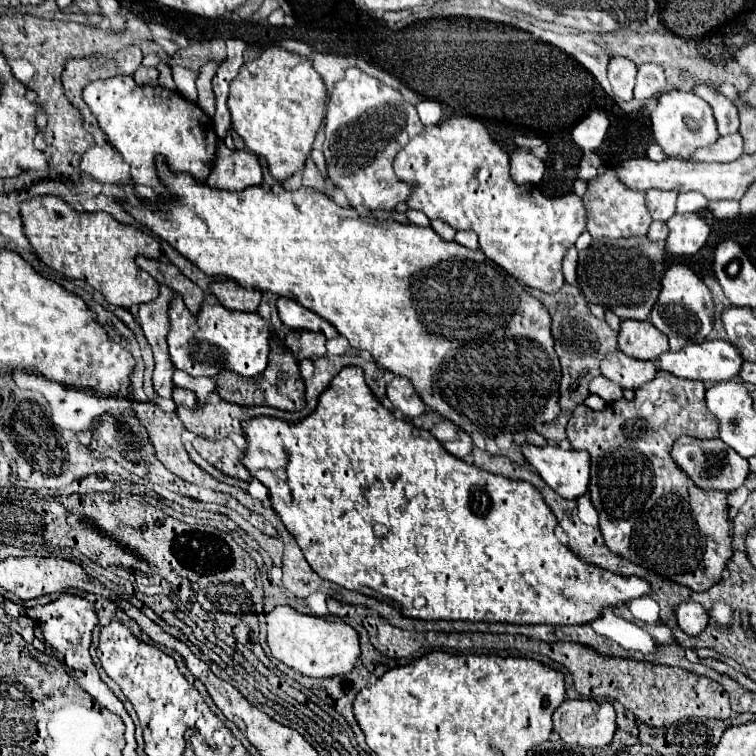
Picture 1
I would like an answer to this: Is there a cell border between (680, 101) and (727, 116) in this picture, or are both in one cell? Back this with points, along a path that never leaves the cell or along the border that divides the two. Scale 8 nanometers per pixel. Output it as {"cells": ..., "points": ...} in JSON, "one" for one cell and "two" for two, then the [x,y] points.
{"cells":"two","points":[[690,89],[711,106],[720,137]]}

